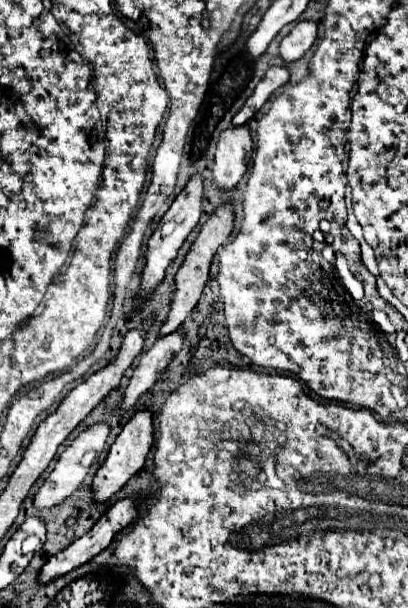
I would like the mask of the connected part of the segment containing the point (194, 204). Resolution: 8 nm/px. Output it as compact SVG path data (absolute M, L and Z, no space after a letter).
M193 175L185 189L175 197L173 205L169 207L169 211L163 215L159 227L153 231L149 243L147 243L147 265L143 271L143 295L149 295L155 285L163 279L165 269L169 267L169 263L175 259L179 247L183 245L183 241L187 239L187 235L191 233L191 229L197 225L199 217L201 217L201 203L203 203L203 177L201 175Z

